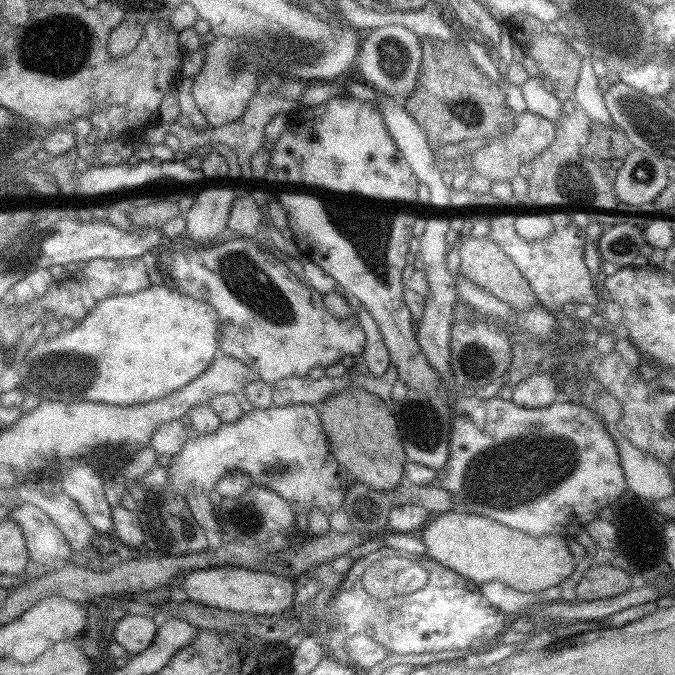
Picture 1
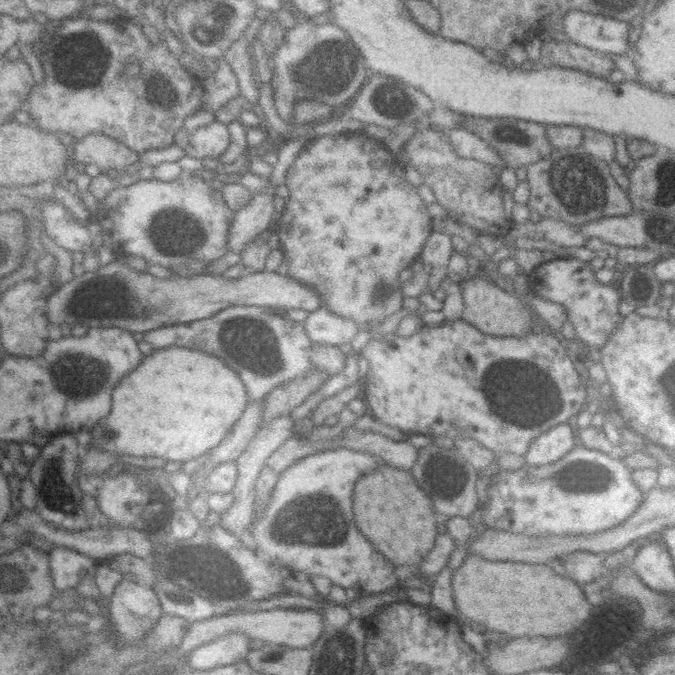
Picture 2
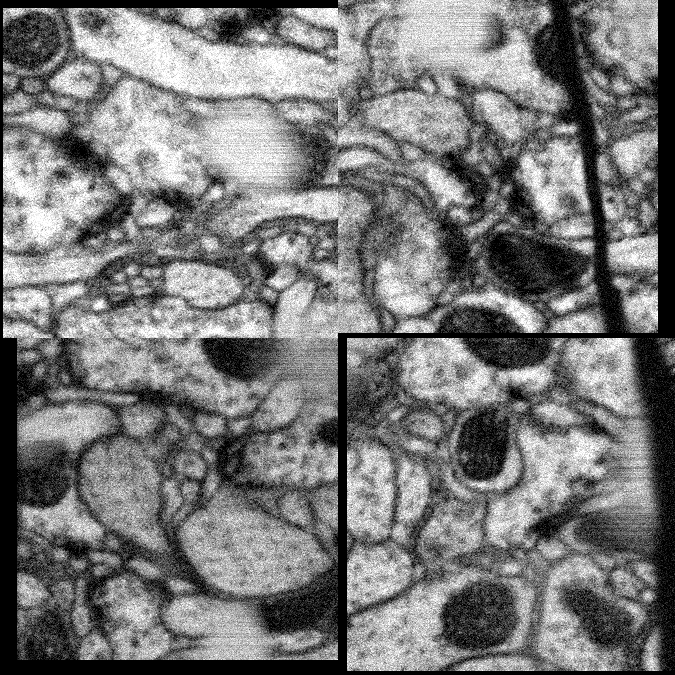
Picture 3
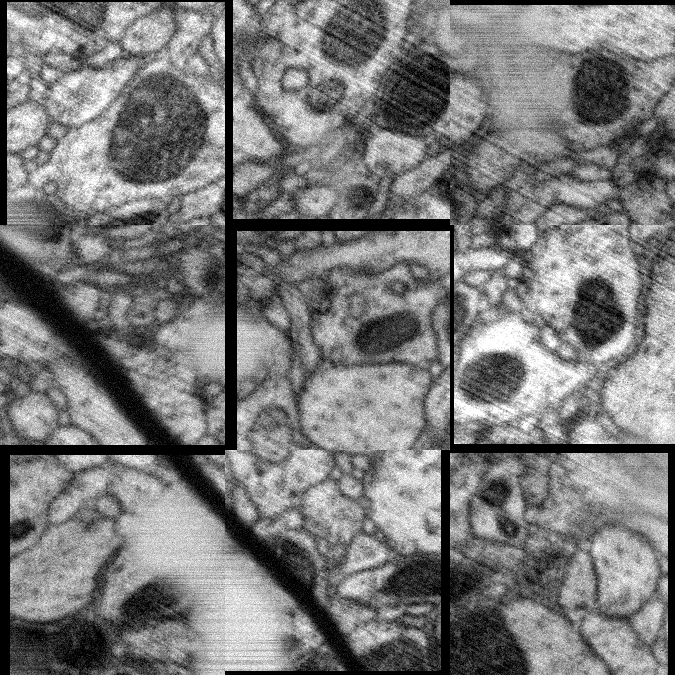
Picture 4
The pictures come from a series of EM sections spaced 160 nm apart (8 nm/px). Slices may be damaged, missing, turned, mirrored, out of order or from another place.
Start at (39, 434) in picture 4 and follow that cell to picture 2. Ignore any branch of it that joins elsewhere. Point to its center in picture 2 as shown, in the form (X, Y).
(557, 443)

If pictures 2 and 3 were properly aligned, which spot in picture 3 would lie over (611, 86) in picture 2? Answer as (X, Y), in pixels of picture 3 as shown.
(326, 61)

